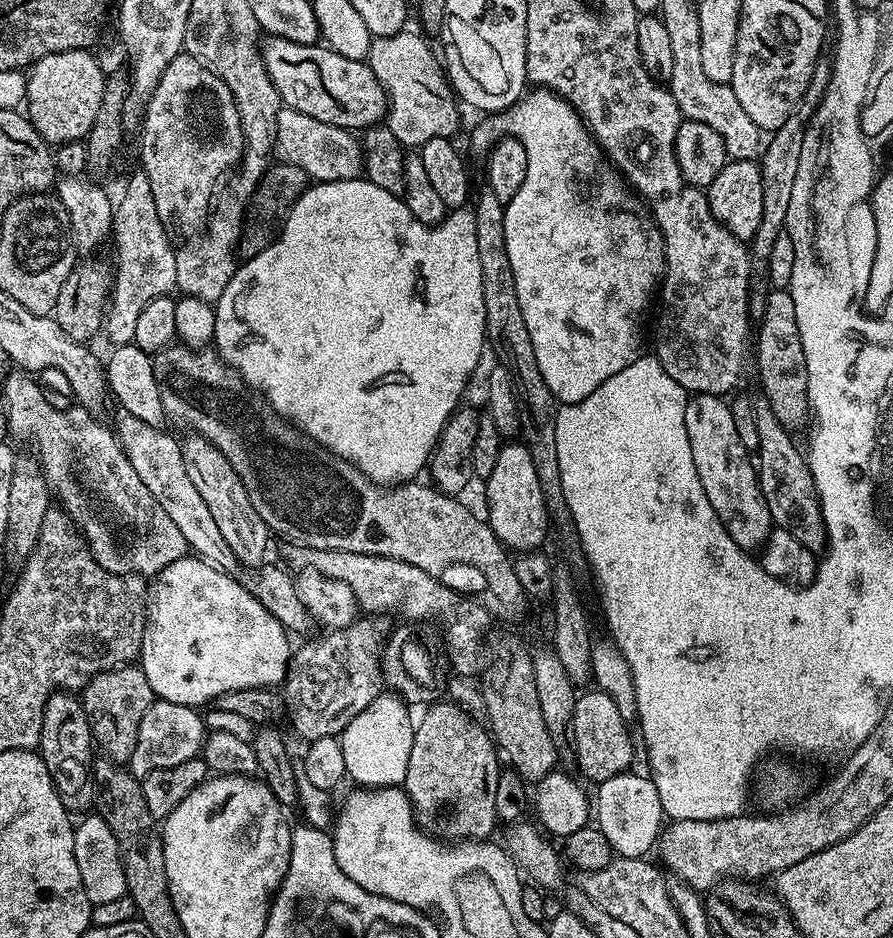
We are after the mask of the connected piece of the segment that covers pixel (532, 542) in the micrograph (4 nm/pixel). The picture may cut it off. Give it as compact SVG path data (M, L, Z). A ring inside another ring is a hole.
M519 442L520 444L508 444L505 443L500 449L498 454L498 462L494 465L494 474L490 474L490 478L486 482L486 488L488 488L488 513L486 513L486 519L488 524L491 525L492 531L500 537L501 541L504 541L511 549L515 548L530 548L526 550L536 550L541 547L540 543L544 539L549 539L550 525L548 522L548 511L544 505L544 495L542 494L542 486L538 482L538 470L534 470L534 458L530 454L527 443Z

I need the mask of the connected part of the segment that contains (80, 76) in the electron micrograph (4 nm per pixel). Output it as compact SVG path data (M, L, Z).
M75 48L58 54L46 54L33 64L26 76L26 114L36 127L36 131L49 145L59 146L67 140L84 140L88 131L94 126L94 118L98 118L98 110L102 106L106 72L100 69L98 61L92 57L91 51Z

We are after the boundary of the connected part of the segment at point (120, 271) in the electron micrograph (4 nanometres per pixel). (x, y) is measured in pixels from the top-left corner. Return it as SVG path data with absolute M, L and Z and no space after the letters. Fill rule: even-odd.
M136 174L128 180L120 205L112 213L111 235L116 235L116 268L111 285L110 303L102 320L102 331L108 335L111 345L131 344L136 339L134 329L138 326L138 314L142 306L158 296L171 293L176 288L176 254L168 241L169 229L158 218L154 196L150 194L150 182Z

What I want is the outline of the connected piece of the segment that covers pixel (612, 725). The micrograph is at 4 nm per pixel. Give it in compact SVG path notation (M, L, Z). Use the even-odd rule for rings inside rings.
M592 690L581 691L577 695L570 732L572 730L572 748L576 751L576 764L581 772L579 775L585 781L599 782L606 778L614 778L619 772L625 772L633 767L632 736L628 733L628 728L629 721L624 720L619 714L610 694Z

